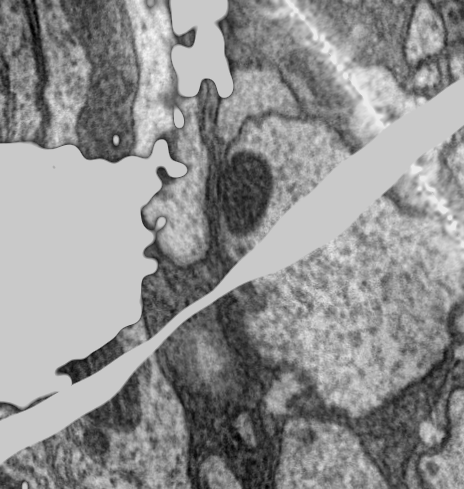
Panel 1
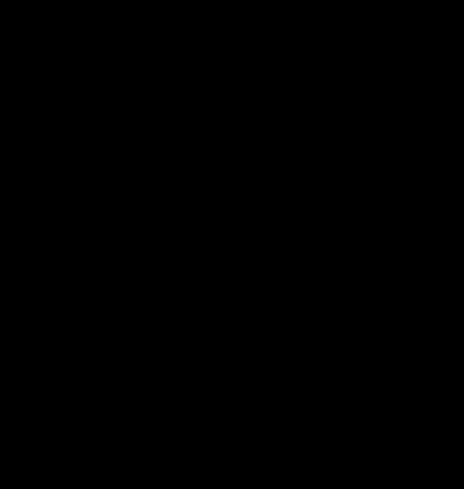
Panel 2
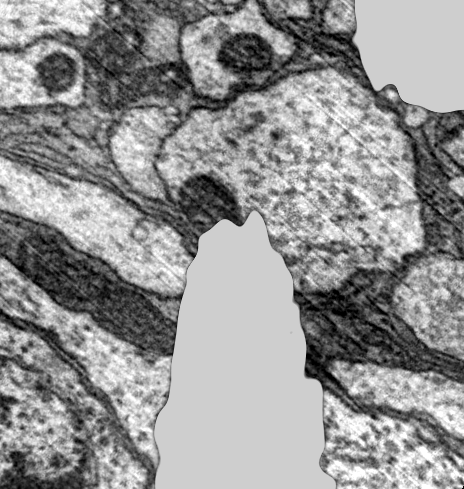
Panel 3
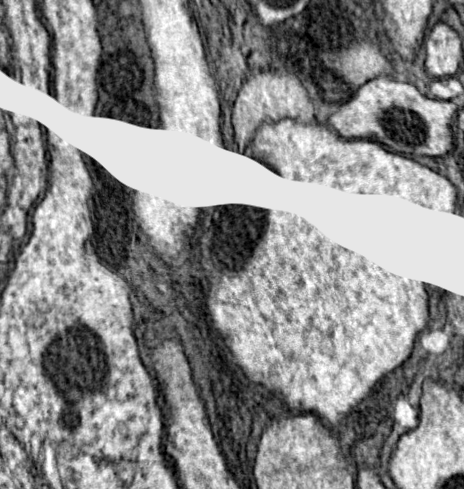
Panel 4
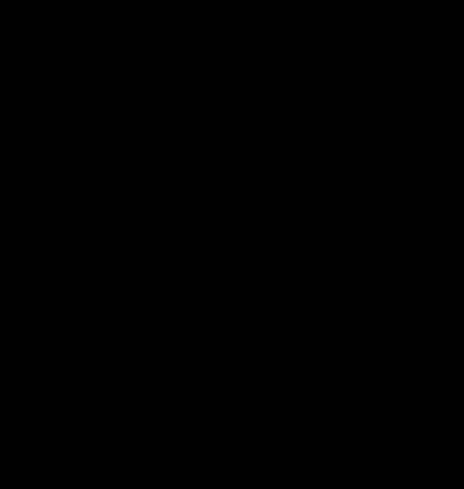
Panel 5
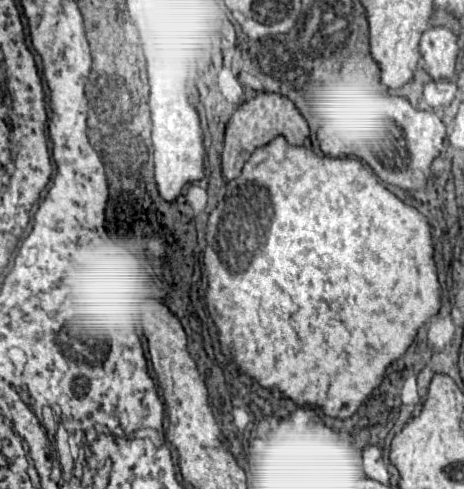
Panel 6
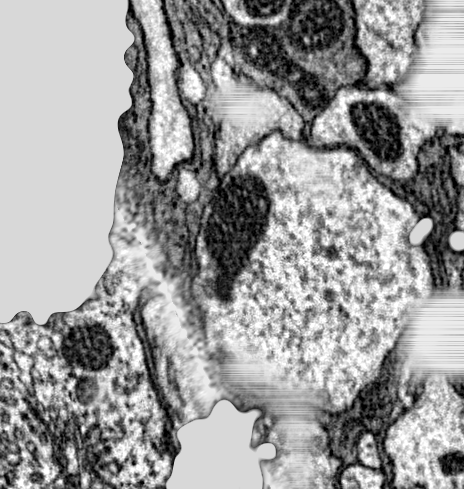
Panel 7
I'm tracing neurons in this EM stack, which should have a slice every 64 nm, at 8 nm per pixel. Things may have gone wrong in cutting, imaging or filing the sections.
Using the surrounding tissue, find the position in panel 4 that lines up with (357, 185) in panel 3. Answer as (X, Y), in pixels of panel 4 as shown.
(344, 331)

